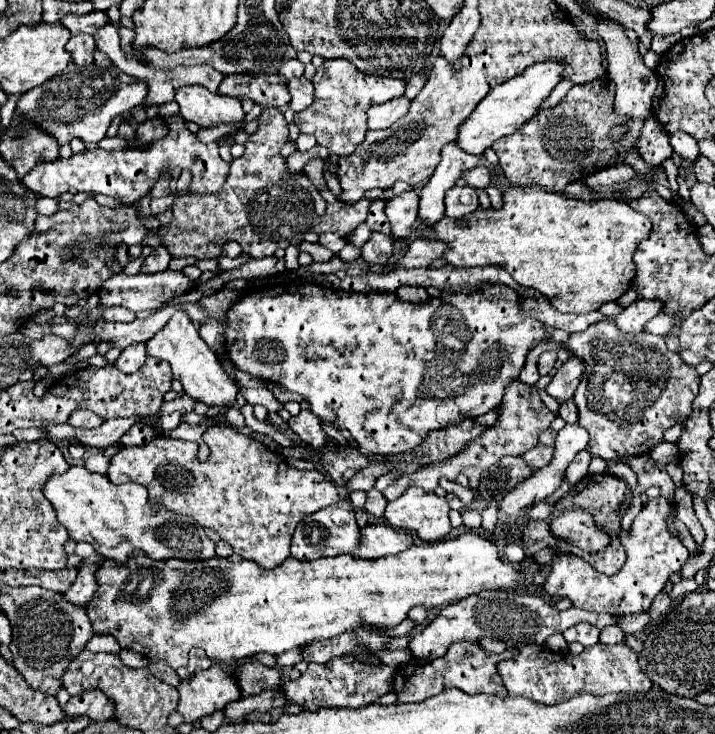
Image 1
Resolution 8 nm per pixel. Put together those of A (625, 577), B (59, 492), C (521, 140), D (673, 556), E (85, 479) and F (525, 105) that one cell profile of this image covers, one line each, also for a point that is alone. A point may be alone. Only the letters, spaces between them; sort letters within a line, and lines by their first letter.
A D
B E
C
F

